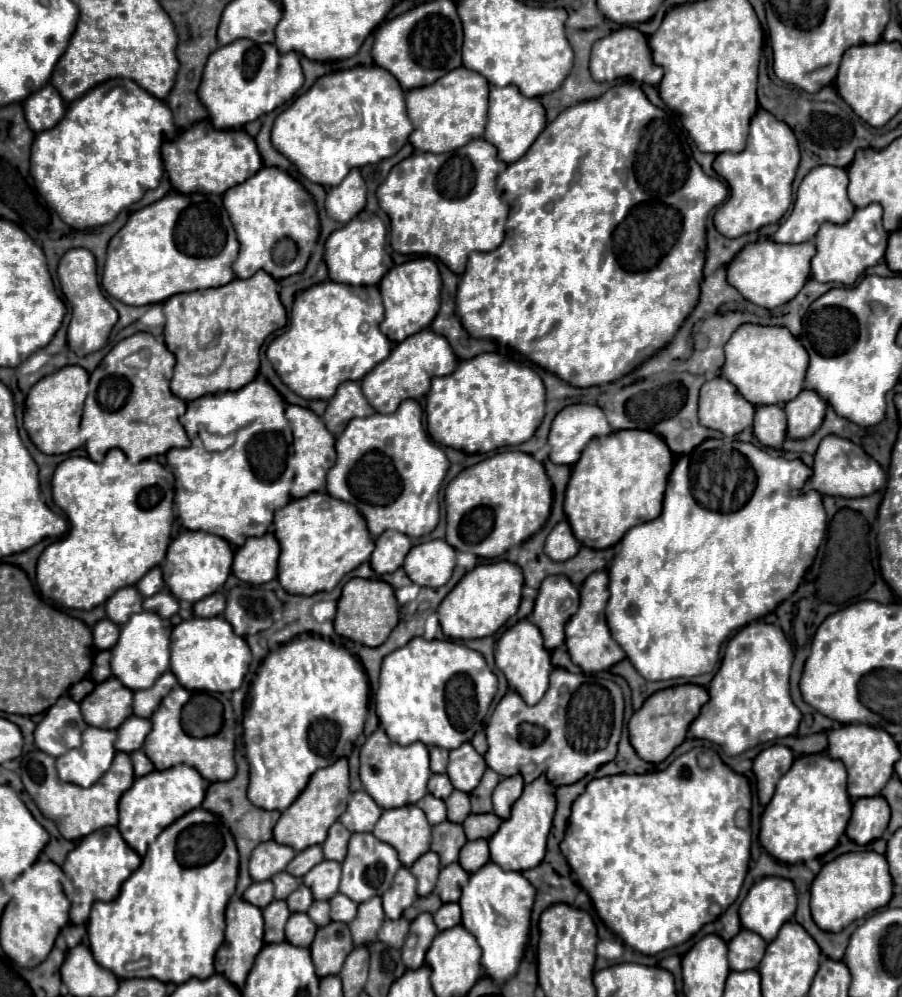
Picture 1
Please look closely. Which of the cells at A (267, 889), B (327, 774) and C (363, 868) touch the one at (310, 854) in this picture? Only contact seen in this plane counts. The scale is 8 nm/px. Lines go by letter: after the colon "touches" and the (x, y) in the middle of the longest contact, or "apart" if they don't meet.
A: apart
B: touches (309, 846)
C: apart

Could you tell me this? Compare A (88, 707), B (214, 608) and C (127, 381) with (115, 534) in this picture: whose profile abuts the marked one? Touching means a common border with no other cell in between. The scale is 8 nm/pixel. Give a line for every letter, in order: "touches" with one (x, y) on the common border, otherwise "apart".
A: apart
B: apart
C: touches (123, 453)

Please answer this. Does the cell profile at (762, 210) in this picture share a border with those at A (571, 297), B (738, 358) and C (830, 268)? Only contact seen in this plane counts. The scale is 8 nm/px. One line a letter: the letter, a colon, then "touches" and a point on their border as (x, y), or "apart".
A: touches (728, 192)
B: apart
C: apart

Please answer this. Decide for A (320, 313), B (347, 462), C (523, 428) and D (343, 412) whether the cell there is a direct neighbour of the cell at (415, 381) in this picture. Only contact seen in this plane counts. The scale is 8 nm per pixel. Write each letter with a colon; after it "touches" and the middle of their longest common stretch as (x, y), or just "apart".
A: touches (374, 367)
B: touches (397, 406)
C: touches (441, 376)
D: touches (365, 397)

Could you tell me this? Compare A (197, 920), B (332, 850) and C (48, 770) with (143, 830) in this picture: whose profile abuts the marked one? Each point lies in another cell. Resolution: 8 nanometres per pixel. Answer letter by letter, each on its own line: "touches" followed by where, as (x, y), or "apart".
A: touches (167, 826)
B: apart
C: touches (119, 798)

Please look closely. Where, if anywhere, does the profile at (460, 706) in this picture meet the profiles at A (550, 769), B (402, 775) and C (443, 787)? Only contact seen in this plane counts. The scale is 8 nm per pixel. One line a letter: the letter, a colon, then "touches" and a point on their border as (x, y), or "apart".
A: touches (485, 722)
B: touches (399, 743)
C: apart

